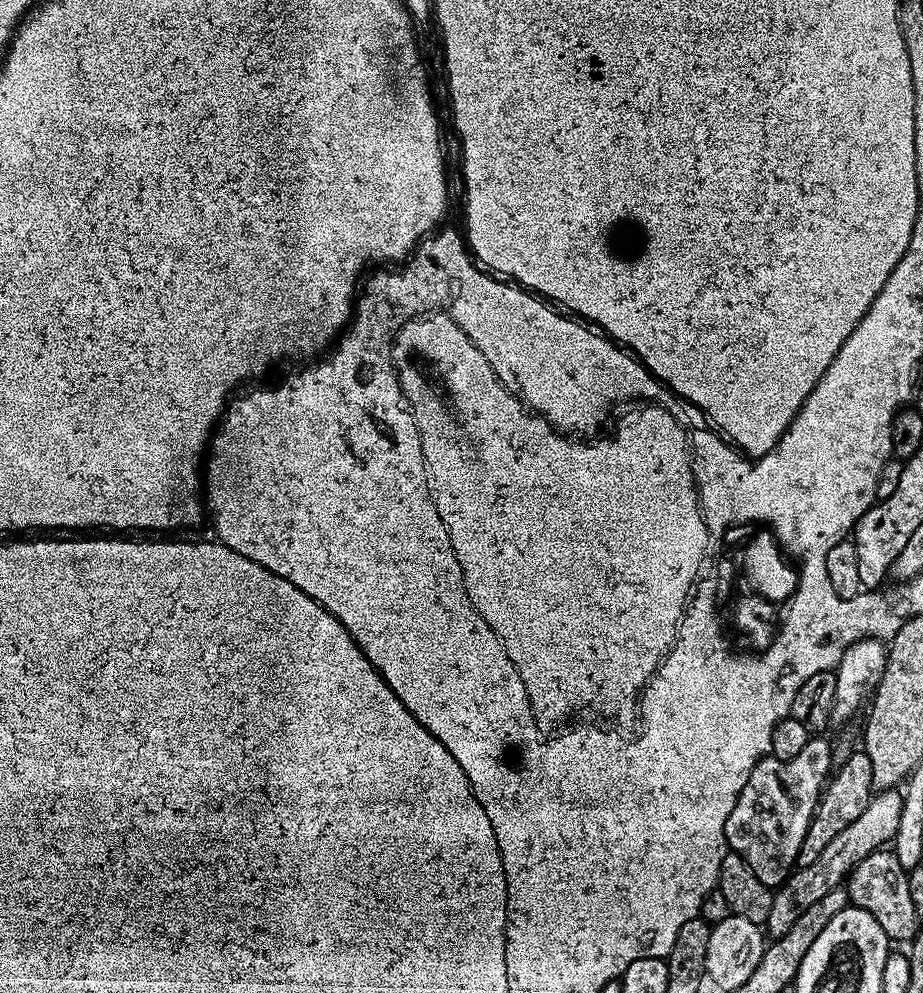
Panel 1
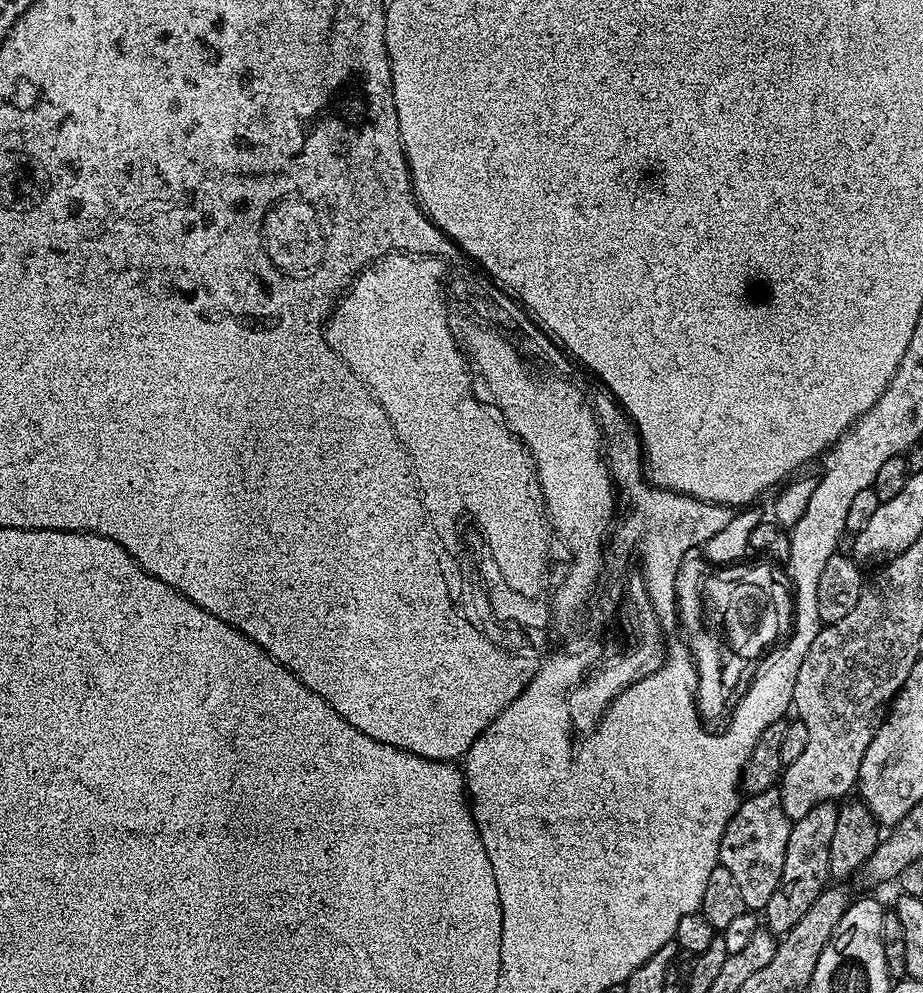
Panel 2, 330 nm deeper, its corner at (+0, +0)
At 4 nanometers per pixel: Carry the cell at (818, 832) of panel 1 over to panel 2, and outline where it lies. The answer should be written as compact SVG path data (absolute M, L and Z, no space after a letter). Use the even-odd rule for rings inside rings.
M835 803L819 804L803 818L794 821L790 838L786 842L786 858L782 862L782 878L778 890L766 902L762 916L768 919L767 931L773 934L789 932L797 922L814 906L818 894L829 887L830 838L834 838L834 825L838 823L838 807Z

